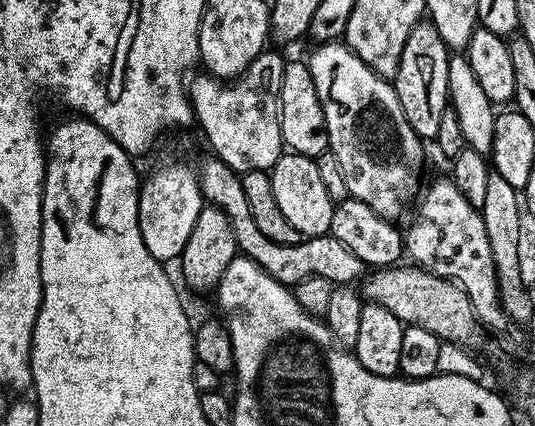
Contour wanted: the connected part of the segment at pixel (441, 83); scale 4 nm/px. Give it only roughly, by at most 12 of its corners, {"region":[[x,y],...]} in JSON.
{"region":[[430,20],[406,36],[394,85],[421,140],[448,101],[448,45]]}

